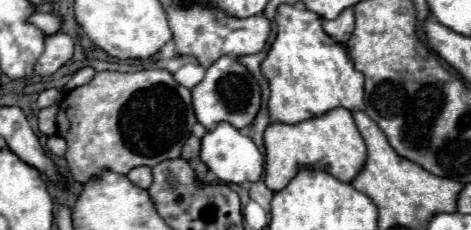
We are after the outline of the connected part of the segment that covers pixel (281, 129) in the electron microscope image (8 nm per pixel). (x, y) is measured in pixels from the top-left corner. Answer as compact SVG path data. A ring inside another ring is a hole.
M334 108L324 116L300 122L282 124L272 122L264 132L266 146L266 186L272 192L280 192L288 182L304 168L322 170L338 178L340 182L352 182L366 164L366 144L354 124L352 112L346 108Z

